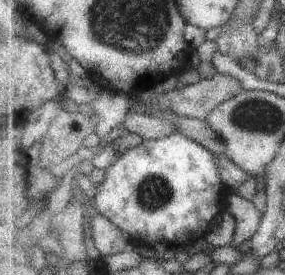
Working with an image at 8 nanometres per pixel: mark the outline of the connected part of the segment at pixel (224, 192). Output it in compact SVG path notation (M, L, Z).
M174 132L172 135L163 137L162 139L155 140L154 138L145 138L142 144L128 149L128 151L122 154L120 159L114 165L108 168L105 180L100 184L96 193L96 206L98 207L101 215L107 217L107 219L124 232L127 232L133 243L137 245L150 247L152 243L170 243L170 245L174 243L180 247L192 247L192 245L199 239L206 239L215 223L215 219L228 209L227 199L230 194L230 190L228 185L224 183L220 170L216 153L208 146L201 144L199 141L188 137L187 135Z

